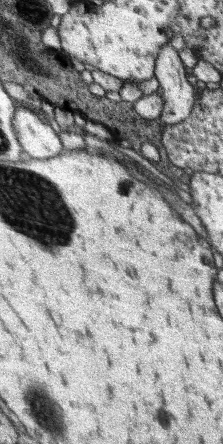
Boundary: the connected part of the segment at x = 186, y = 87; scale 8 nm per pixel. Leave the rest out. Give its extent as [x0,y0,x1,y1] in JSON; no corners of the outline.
[155,43,200,124]

